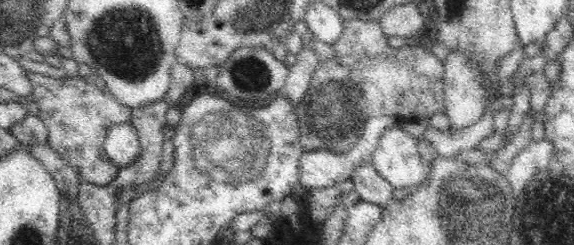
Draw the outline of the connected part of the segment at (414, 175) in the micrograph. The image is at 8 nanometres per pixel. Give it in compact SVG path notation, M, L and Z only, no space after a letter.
M400 125L387 128L378 139L371 163L377 174L381 175L395 190L419 187L425 179L427 165L417 147L418 139L409 135Z

